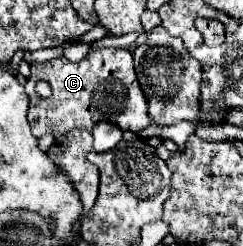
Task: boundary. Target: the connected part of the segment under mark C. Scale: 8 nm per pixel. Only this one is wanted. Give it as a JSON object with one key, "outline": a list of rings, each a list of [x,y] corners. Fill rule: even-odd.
{"outline":[[[94,48],[80,62],[70,62],[66,56],[48,62],[32,62],[24,88],[30,96],[28,122],[36,138],[48,132],[62,136],[72,128],[92,130],[92,126],[102,120],[118,124],[124,132],[136,132],[150,124],[146,96],[136,80],[132,52],[126,48]],[[38,80],[50,84],[50,98],[44,100],[36,94],[34,86]]]}

